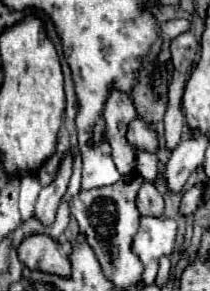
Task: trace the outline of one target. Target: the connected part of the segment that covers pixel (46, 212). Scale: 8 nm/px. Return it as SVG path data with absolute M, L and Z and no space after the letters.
M70 149L64 153L62 161L60 161L60 167L58 167L58 173L56 173L56 179L42 187L40 191L40 197L38 197L38 203L36 203L36 217L42 221L42 223L52 223L54 221L54 215L56 215L56 209L58 209L58 203L60 199L64 197L66 193L66 187L68 187L68 181L70 181L70 175L72 175L72 153Z

